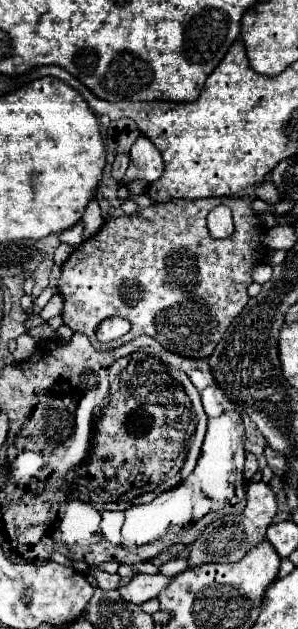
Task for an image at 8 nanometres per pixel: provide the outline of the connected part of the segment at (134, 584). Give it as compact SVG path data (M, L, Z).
M135 574L127 586L123 586L119 592L127 602L143 604L151 598L155 598L163 588L171 584L175 576L165 574Z

